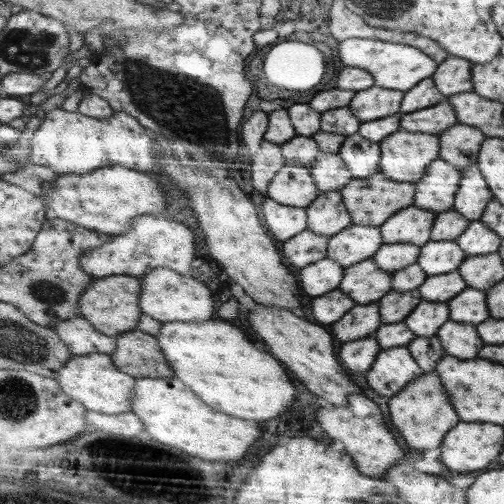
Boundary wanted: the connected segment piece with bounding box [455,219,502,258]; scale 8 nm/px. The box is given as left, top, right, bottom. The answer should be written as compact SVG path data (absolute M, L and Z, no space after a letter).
M480 219L469 224L468 230L456 239L458 247L463 250L466 257L496 253L500 247L501 240L494 232L488 228Z

